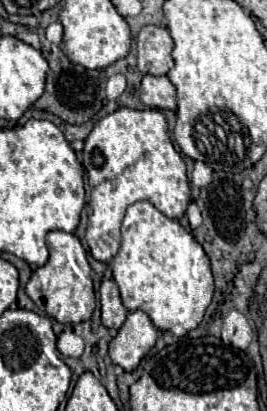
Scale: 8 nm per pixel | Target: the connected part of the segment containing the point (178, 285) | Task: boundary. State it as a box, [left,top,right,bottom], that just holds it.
[110,202,214,336]

